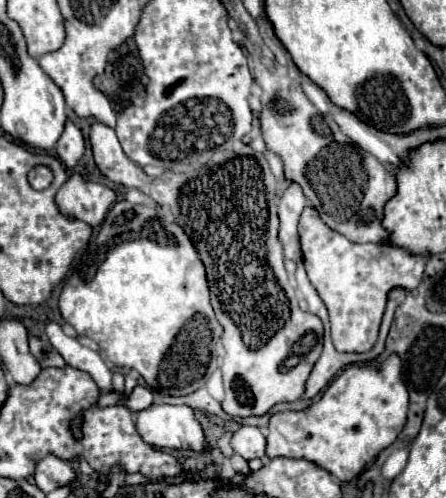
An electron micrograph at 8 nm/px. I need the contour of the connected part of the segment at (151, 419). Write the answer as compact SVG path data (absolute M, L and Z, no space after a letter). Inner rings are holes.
M151 405L137 413L137 433L159 449L203 449L203 429L189 405Z

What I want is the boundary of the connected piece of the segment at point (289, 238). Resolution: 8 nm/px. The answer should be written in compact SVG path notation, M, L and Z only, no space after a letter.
M291 183L279 203L279 241L283 245L285 259L301 261L301 249L299 249L299 235L297 235L297 221L301 211L305 209L307 199L297 183Z

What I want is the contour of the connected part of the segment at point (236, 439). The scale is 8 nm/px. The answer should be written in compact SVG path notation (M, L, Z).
M239 427L231 437L231 447L235 453L239 453L245 459L263 459L265 461L265 449L267 439L261 429L257 427Z

